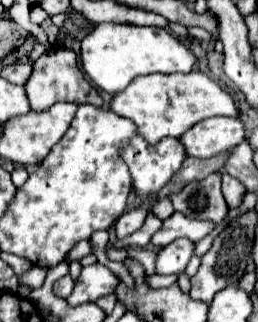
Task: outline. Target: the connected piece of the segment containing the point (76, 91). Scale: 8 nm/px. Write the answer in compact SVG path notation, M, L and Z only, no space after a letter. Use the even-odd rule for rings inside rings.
M52 48L50 52L42 54L36 62L34 62L34 72L28 80L28 86L26 88L26 94L28 94L28 100L30 100L30 106L32 110L36 112L42 112L42 110L48 110L52 104L56 102L72 102L72 104L92 104L92 106L98 106L102 108L102 98L100 94L96 92L96 88L84 80L84 74L80 72L78 68L78 62L76 62L76 54L74 50L70 48Z

